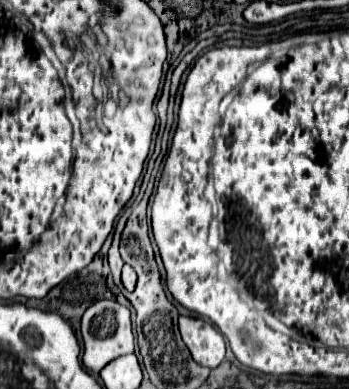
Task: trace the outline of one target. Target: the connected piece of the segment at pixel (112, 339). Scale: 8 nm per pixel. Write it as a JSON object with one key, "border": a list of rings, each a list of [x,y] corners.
{"border":[[[96,301],[94,305],[90,305],[80,321],[80,331],[82,331],[82,339],[84,339],[84,365],[98,373],[106,363],[110,363],[112,359],[126,355],[126,353],[134,353],[134,337],[132,337],[132,325],[130,325],[130,311],[128,307],[116,303],[116,301]]]}

